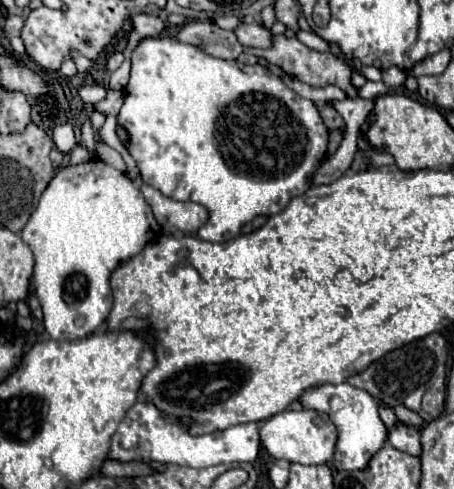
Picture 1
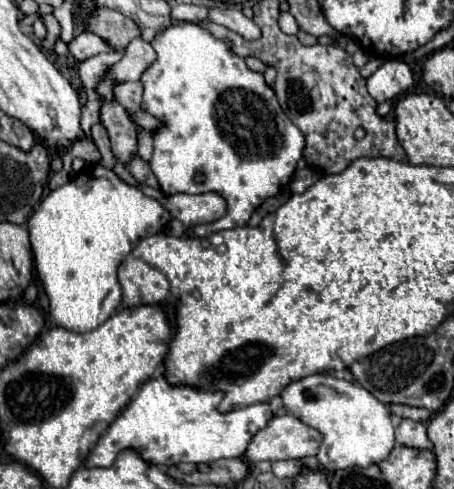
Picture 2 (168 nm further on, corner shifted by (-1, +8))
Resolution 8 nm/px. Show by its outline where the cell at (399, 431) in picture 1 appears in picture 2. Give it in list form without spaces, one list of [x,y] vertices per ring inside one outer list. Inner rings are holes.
[[[402,420],[402,424],[396,428],[396,444],[410,448],[432,448],[426,436],[426,424],[414,420]]]

